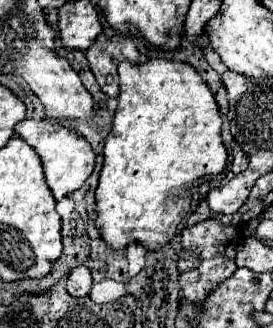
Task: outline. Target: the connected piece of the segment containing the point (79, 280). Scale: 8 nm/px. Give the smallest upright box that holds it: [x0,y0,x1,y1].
[66,265,92,297]

